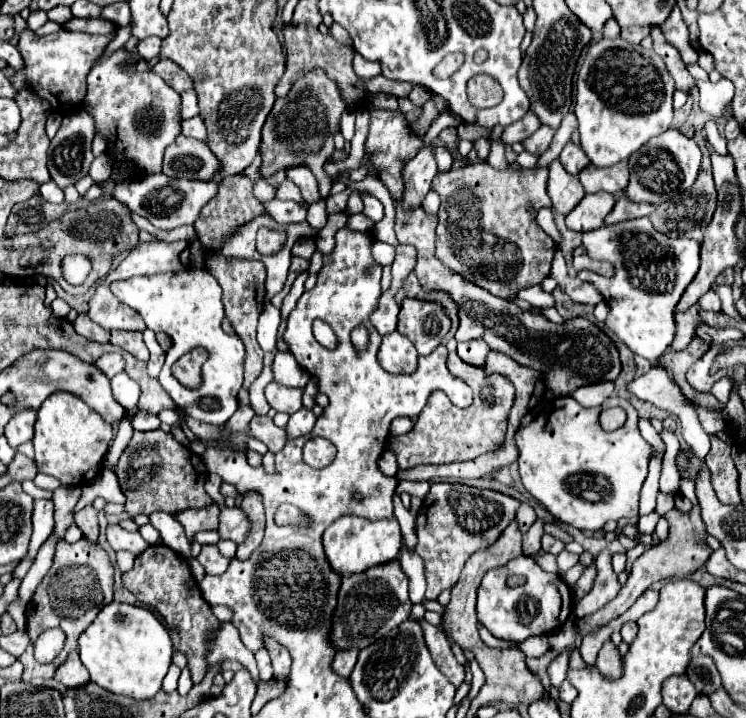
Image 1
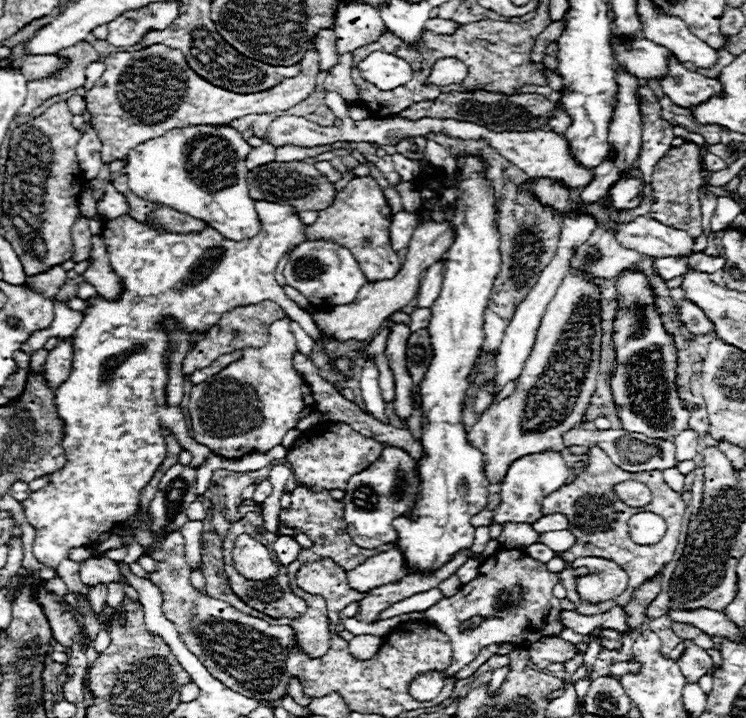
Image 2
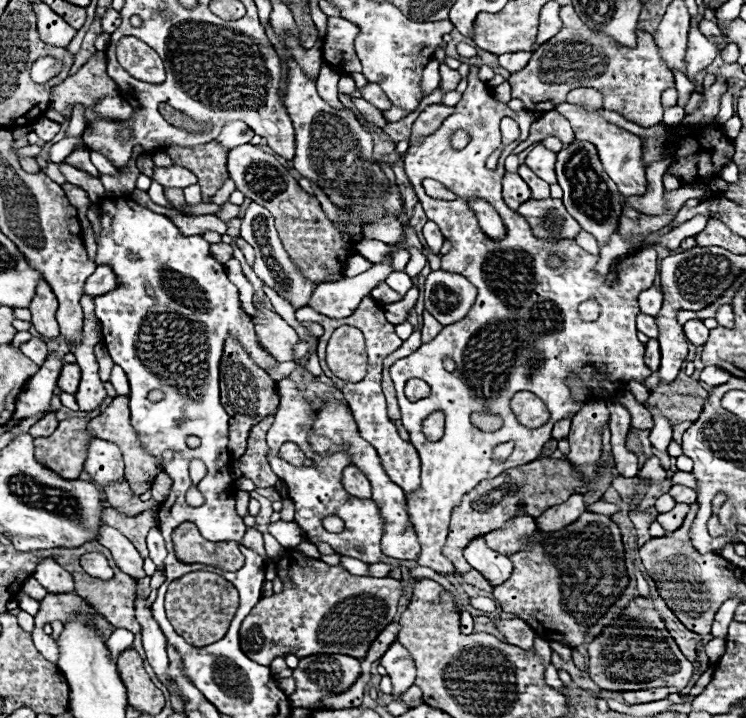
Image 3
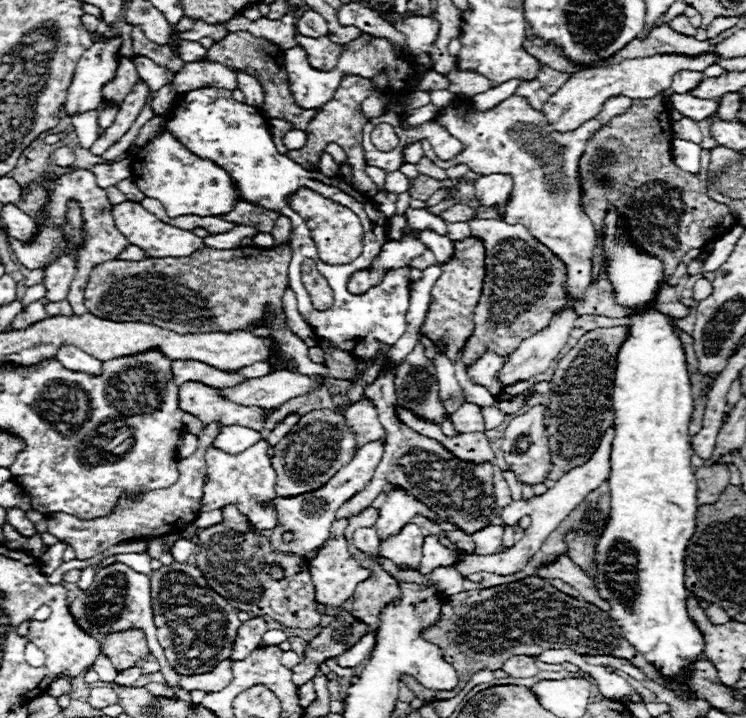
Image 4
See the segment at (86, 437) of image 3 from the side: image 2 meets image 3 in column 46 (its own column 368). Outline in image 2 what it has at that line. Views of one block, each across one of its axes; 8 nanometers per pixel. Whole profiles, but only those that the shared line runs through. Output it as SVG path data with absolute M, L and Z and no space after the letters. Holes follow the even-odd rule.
M328 422L316 424L310 430L302 432L288 450L286 460L292 464L296 480L304 486L312 490L344 490L354 474L366 470L372 462L378 460L384 446L388 444L382 444L374 438L366 438L360 432L354 432L348 424Z

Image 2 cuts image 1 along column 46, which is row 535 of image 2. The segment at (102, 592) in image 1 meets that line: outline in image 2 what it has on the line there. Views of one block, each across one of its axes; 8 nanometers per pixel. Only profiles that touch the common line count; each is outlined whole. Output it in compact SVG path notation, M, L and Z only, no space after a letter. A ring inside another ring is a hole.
M590 448L588 452L588 466L586 470L574 478L574 482L566 484L562 490L550 494L544 502L542 502L542 514L564 514L568 518L568 530L576 536L576 544L568 550L562 552L562 558L566 562L566 566L570 562L574 562L580 556L598 556L598 558L608 558L614 560L626 574L628 574L628 588L614 600L598 604L598 606L590 606L590 604L582 604L578 600L578 594L574 590L574 586L568 586L568 580L564 580L564 574L560 574L560 582L566 586L568 592L568 600L574 602L574 612L582 614L582 616L596 616L596 614L604 614L614 606L624 606L634 588L638 588L638 584L644 584L646 580L650 580L652 576L656 576L658 572L662 572L662 568L666 568L668 562L672 562L674 552L676 552L676 544L678 544L678 536L680 536L680 528L682 528L682 516L686 510L686 502L684 498L674 492L662 476L662 470L652 470L652 472L626 472L622 468L618 468L600 448ZM624 480L638 480L642 484L646 484L652 492L652 502L644 508L630 508L626 504L620 502L620 498L614 492L614 484L624 482ZM638 512L654 512L658 516L662 516L666 520L666 534L660 542L650 544L650 546L640 546L634 544L630 534L628 534L628 520L638 514Z

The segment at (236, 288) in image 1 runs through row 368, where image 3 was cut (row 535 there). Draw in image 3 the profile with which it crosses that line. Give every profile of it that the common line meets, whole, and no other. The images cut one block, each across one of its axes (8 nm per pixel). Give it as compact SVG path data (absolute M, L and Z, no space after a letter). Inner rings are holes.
M248 528L248 532L242 538L242 546L258 552L260 556L266 556L264 552L264 542L262 542L262 532L258 532L256 528Z

